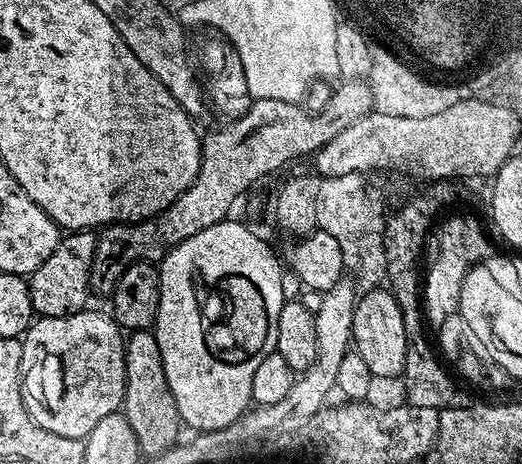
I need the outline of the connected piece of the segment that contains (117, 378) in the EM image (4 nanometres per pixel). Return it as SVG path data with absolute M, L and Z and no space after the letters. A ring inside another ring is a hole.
M84 309L63 316L36 318L22 336L19 353L21 401L29 417L33 417L33 421L37 421L41 429L49 429L49 433L57 433L57 437L86 440L87 434L93 429L93 425L97 425L97 421L101 421L101 417L114 415L122 408L127 380L124 346L124 332L114 318L107 313L102 315L99 311ZM47 355L55 359L60 373L63 374L63 392L60 393L59 399L47 399Z

